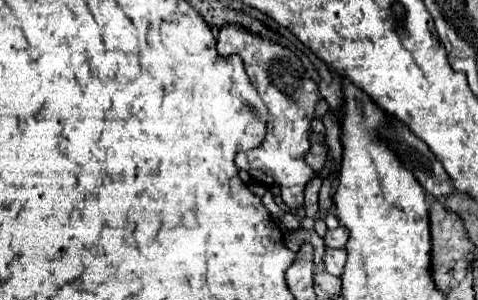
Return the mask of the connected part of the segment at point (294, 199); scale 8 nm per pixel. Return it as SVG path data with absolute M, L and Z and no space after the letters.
M235 25L221 27L217 39L217 51L223 55L241 57L251 83L259 91L269 111L265 141L257 149L239 153L235 157L235 165L251 173L263 185L269 187L277 185L281 189L283 203L289 205L291 209L299 209L303 205L303 191L307 183L317 177L315 171L305 163L305 155L309 149L307 133L311 129L315 105L321 99L317 85L305 77L305 69L299 57L295 57L289 49L265 41L259 35L245 31L243 27L235 27Z

